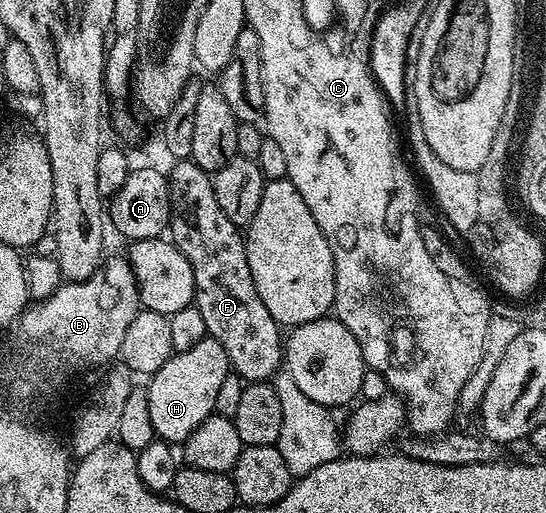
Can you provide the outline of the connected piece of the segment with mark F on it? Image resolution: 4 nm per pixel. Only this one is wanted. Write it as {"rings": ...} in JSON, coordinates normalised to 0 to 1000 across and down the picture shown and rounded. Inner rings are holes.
{"rings":[[[326,312],[319,326],[308,331],[308,357],[311,361],[311,437],[310,462],[322,483],[337,491],[337,507],[352,515],[355,540],[353,595],[366,600],[366,618],[374,624],[379,653],[399,665],[403,678],[421,704],[421,719],[443,739],[445,747],[495,745],[520,706],[520,659],[505,624],[484,600],[484,585],[476,585],[476,569],[469,569],[469,554],[462,546],[462,530],[454,522],[451,474],[447,456],[438,442],[410,421],[403,398],[396,398],[392,359],[386,341],[368,331],[363,322],[346,312]]]}

